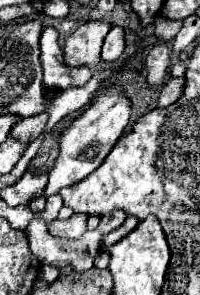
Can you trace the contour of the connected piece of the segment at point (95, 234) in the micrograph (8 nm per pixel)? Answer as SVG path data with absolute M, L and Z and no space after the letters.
M115 210L113 214L105 214L101 216L101 222L95 230L87 230L81 238L77 240L63 240L63 238L55 238L55 236L49 236L47 234L47 224L49 222L43 222L43 220L31 220L31 224L27 226L25 234L29 238L29 246L31 246L31 252L41 260L41 264L69 264L73 268L73 272L85 272L89 268L93 268L93 258L99 254L101 250L101 238L105 234L109 234L111 230L119 228L125 220L125 212L123 210Z

